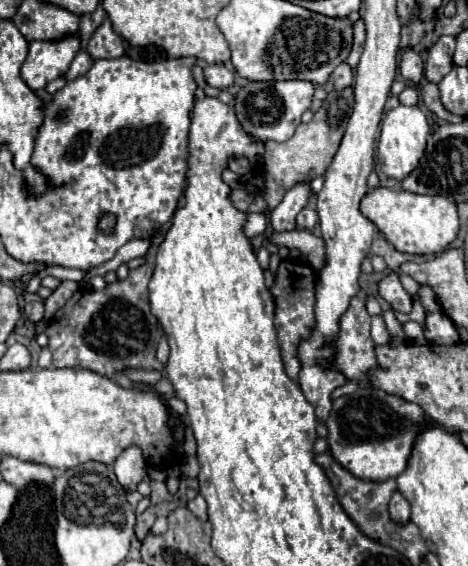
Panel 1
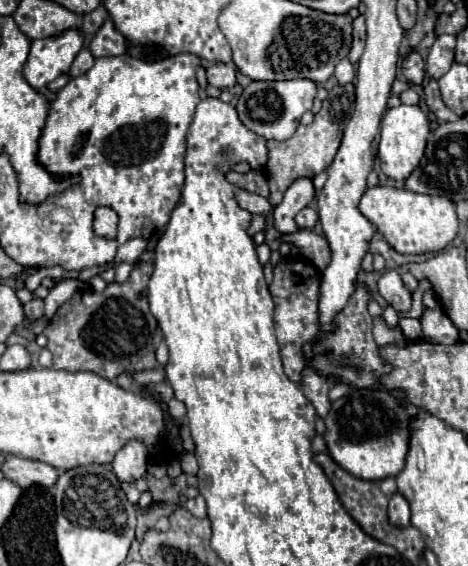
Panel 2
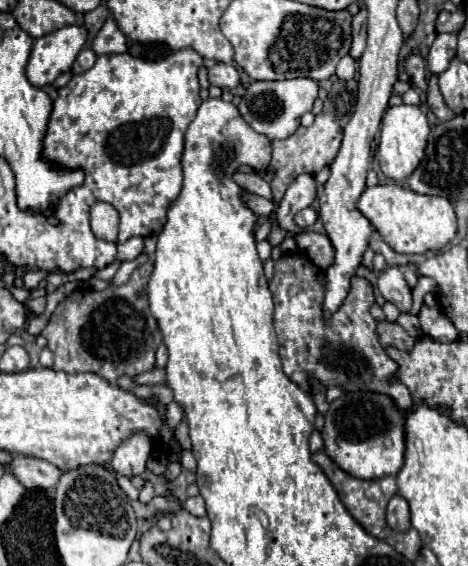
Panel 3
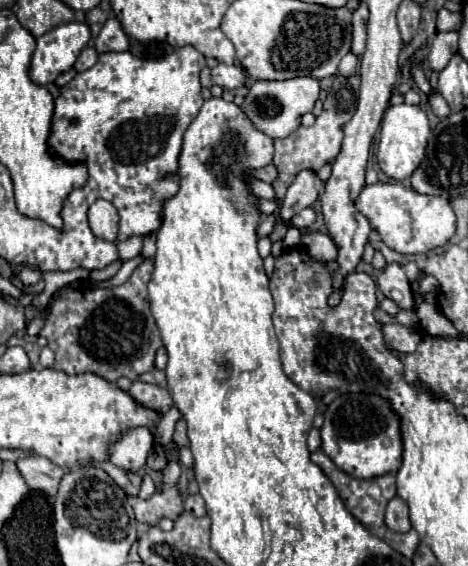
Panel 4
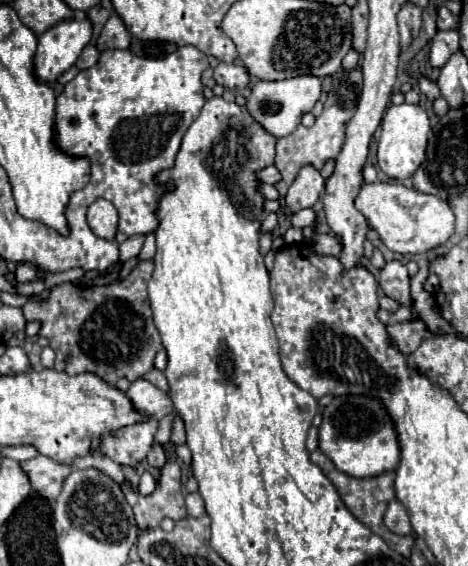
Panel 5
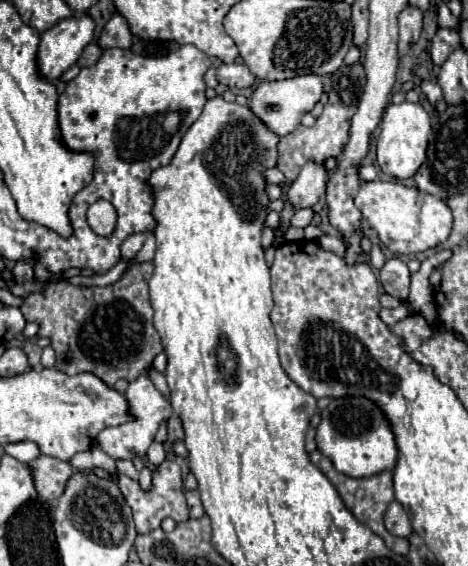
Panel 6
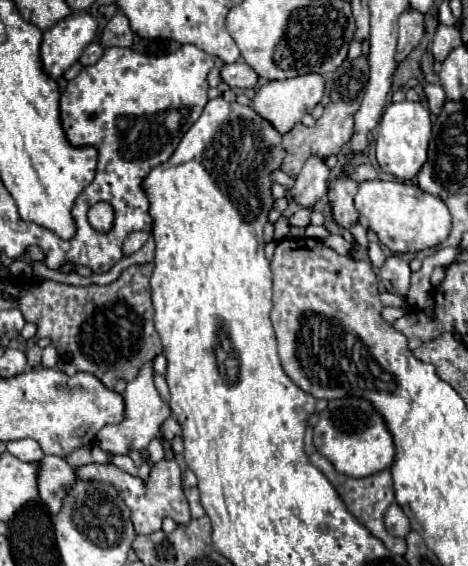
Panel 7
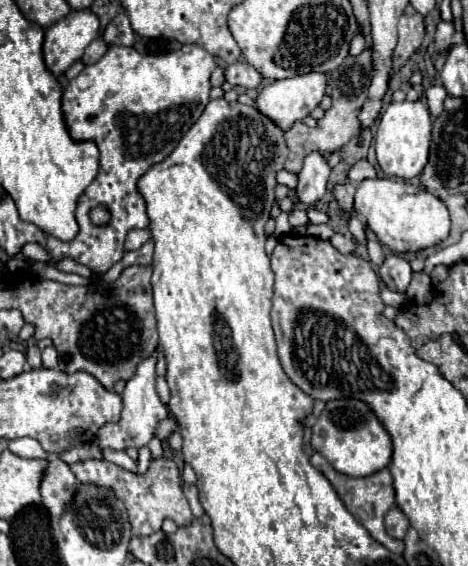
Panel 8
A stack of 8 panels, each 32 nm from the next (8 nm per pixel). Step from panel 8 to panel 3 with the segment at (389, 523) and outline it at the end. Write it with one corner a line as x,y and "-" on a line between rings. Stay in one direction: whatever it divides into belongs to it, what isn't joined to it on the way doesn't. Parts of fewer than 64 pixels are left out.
394,494
388,502
388,512
386,512
386,520
388,526
394,530
408,530
410,528
410,510
408,510
408,502
400,496

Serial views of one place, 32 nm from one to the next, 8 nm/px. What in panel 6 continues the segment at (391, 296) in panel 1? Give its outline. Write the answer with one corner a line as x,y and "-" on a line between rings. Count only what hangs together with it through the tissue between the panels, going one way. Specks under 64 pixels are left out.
390,258
380,270
380,282
384,286
384,292
408,302
408,292
410,292
410,272
404,260
400,258

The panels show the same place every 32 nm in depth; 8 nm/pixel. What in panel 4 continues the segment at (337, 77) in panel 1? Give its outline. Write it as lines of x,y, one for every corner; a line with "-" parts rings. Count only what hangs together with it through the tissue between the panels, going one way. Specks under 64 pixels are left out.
350,52
350,54
346,54
346,56
342,58
342,62
340,62
340,66
338,66
338,74
344,76
344,78
350,78
352,74
356,74
356,68
358,68
358,58

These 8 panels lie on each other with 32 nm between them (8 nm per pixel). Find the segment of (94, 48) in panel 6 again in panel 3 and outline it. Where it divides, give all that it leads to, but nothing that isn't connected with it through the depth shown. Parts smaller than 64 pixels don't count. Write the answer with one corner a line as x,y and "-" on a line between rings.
84,48
84,50
78,54
78,58
76,58
74,66
72,66
72,74
76,76
76,74
82,74
82,72
90,70
90,68
94,66
94,62
96,62
96,54
94,54
90,48

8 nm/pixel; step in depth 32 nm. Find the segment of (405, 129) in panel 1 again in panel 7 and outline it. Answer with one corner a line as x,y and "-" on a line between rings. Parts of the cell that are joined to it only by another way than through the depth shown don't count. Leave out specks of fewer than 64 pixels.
400,102
400,104
388,104
382,120
380,120
380,132
376,138
376,158
382,168
382,172
398,178
398,180
412,180
422,164
426,162
428,152
428,140
432,132
432,122
428,110
420,102

